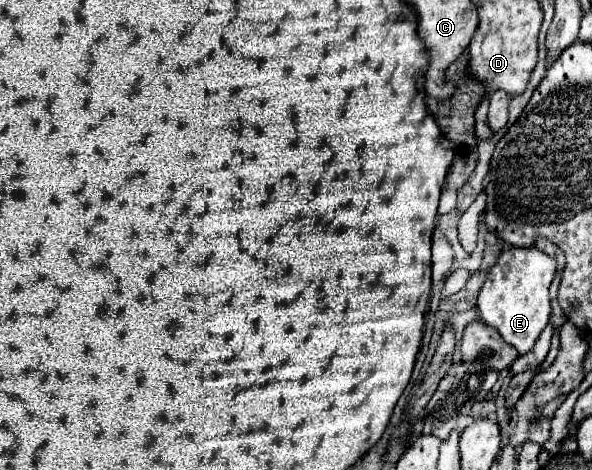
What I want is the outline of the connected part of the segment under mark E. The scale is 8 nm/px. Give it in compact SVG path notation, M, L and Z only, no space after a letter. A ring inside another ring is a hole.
M507 245L499 255L497 263L491 267L487 281L479 291L477 309L481 313L481 319L487 325L495 327L499 335L519 351L519 355L525 355L533 349L537 337L549 323L551 315L549 287L555 277L555 271L557 271L555 259L549 257L547 253L535 247Z

